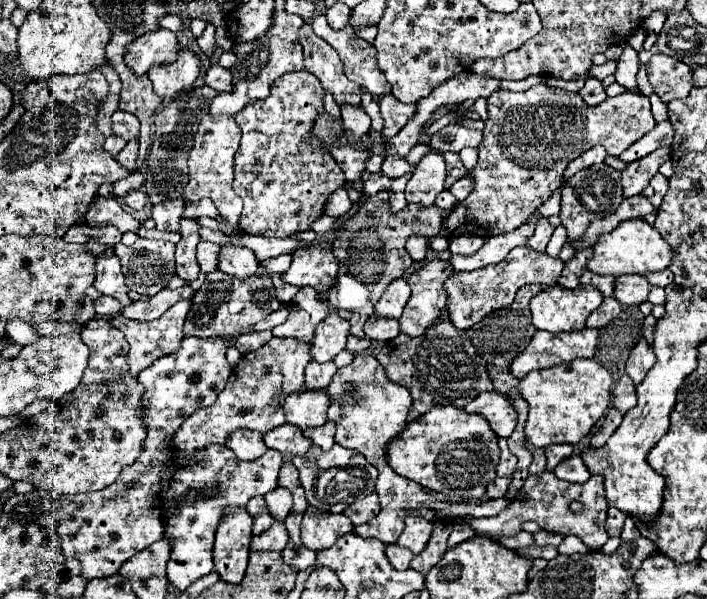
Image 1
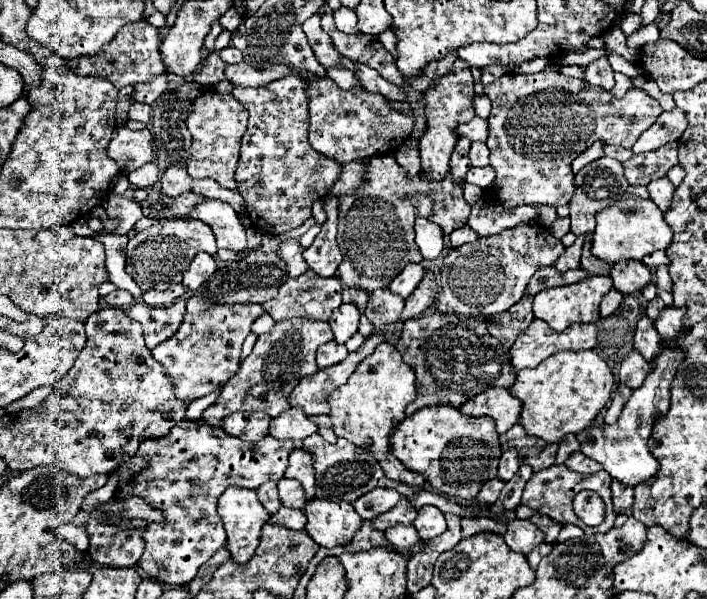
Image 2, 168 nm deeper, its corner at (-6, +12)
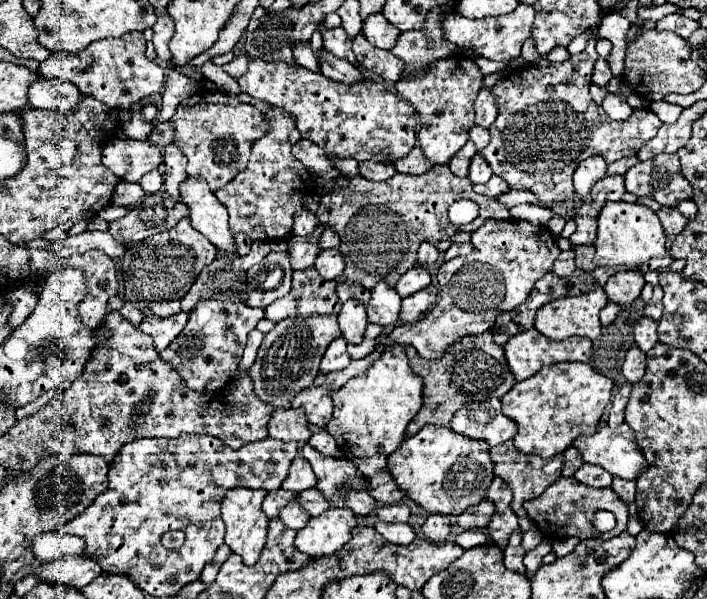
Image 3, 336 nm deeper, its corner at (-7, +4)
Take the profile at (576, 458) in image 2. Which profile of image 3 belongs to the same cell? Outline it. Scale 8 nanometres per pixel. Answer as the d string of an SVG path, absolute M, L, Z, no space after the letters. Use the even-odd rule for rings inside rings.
M582 464L580 470L576 470L574 478L586 486L594 486L594 488L608 488L612 484L612 476L594 464Z

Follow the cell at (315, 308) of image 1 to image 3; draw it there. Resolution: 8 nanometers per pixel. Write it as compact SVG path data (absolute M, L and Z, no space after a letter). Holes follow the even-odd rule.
M314 268L294 272L292 290L264 308L264 318L280 322L290 316L318 316L338 314L342 302L336 294L336 282L324 280Z

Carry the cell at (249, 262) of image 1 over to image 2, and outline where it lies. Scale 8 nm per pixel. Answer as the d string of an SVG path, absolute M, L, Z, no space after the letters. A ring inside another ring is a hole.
M203 198L189 212L189 218L197 218L197 220L209 224L215 238L217 238L219 248L229 248L229 250L235 250L235 252L245 250L245 244L247 244L245 228L239 222L235 210L227 202Z

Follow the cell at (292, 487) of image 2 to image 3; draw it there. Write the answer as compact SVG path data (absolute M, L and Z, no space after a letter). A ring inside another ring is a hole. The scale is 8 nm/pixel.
M310 488L310 490L304 490L296 496L298 504L310 514L310 516L320 516L322 512L326 512L330 508L330 504L324 500L322 492L316 490L316 488Z

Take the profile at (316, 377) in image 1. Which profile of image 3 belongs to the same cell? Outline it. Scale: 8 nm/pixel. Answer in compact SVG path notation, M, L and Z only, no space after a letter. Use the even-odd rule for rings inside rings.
M336 338L324 352L322 362L320 362L320 372L322 374L330 374L330 372L338 372L344 370L350 364L350 356L346 352L346 344L344 340Z

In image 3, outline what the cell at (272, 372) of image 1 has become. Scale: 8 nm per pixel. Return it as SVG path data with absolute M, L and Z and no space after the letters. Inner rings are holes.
M310 316L310 318L288 318L268 332L258 348L256 362L250 368L254 394L274 408L290 408L290 400L304 388L308 388L318 376L318 364L324 350L332 340L340 336L336 316Z

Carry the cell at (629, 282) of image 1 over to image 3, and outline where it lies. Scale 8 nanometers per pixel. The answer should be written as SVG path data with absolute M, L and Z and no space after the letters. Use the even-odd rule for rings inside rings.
M622 270L608 278L604 290L606 290L610 302L630 304L640 296L644 284L646 284L646 280L638 270Z

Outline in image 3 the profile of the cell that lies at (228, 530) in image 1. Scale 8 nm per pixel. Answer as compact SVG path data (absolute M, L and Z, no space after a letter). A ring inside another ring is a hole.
M232 488L226 492L222 500L222 518L226 524L226 544L228 548L242 556L246 566L254 566L258 562L258 556L266 544L266 528L268 528L268 516L262 512L262 500L266 492L264 490L250 490L250 488Z

